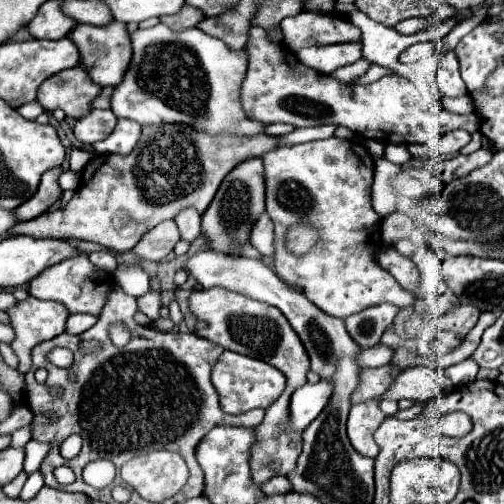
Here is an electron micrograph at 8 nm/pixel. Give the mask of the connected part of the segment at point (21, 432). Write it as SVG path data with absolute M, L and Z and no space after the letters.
M32 424L15 431L11 435L12 447L24 447L31 440Z

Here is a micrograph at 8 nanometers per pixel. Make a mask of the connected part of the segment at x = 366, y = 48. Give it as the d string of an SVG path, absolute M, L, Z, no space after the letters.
M362 11L352 13L350 21L362 29L362 57L366 61L378 63L382 67L390 67L392 71L395 71L394 73L405 78L409 77L411 68L400 63L398 55L406 47L410 47L410 45L414 45L418 41L436 41L436 39L442 39L446 33L450 33L450 29L454 25L460 23L456 19L450 19L446 23L438 23L438 25L434 25L430 29L424 29L420 33L414 33L414 35L400 35L392 27L384 27L382 23L372 21Z

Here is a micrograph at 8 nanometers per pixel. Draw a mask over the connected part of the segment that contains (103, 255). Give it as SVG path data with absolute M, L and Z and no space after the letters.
M96 251L96 253L90 253L88 255L90 257L90 261L98 267L98 269L102 269L102 271L108 271L108 273L114 273L114 269L116 269L116 257L110 253L110 251Z

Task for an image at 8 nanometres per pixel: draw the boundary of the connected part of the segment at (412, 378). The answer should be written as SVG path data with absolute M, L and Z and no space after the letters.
M410 367L396 375L390 389L386 389L380 397L374 397L374 401L382 399L428 401L442 391L452 391L452 387L454 387L452 381L432 367Z

